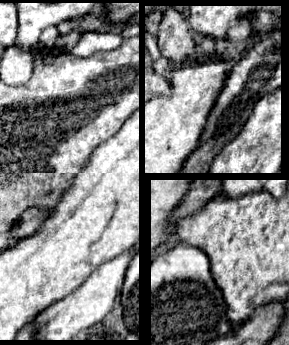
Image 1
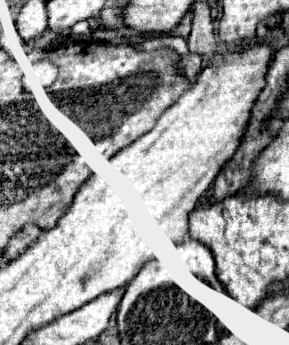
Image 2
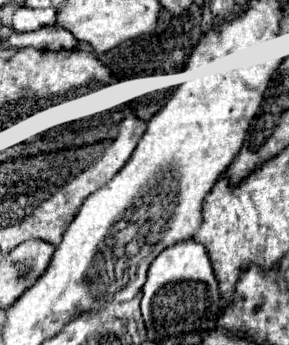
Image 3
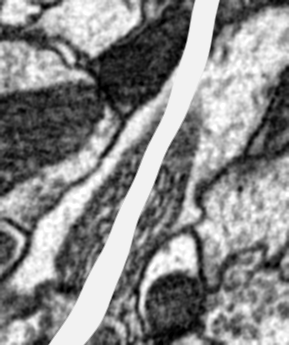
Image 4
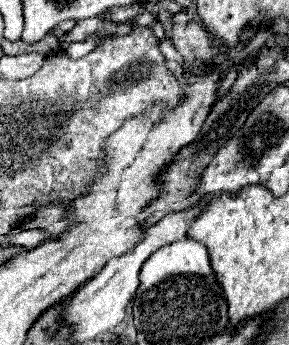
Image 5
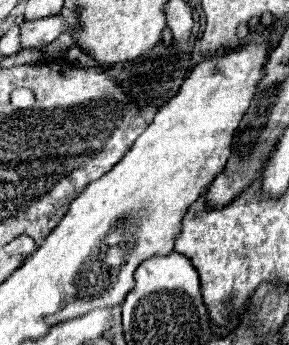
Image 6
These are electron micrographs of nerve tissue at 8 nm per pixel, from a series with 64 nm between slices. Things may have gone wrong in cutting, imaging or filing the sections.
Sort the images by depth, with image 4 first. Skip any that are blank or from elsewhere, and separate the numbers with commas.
4, 3, 6, 2, 1, 5

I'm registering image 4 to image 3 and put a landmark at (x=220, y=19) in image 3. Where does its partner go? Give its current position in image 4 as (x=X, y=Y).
(x=230, y=30)

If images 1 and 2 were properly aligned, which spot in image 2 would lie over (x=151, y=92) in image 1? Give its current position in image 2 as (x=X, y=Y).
(x=185, y=90)

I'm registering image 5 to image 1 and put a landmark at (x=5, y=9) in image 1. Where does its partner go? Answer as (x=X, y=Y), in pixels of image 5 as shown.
(x=12, y=2)

